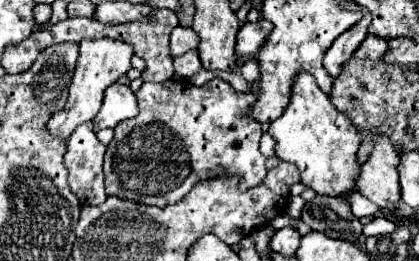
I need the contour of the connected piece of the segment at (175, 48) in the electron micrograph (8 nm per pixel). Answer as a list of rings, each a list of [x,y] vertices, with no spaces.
[[[178,25],[172,31],[172,35],[170,35],[170,51],[172,51],[174,57],[184,55],[184,53],[196,49],[198,43],[200,43],[200,37],[192,29],[188,29],[188,27],[180,27]]]

